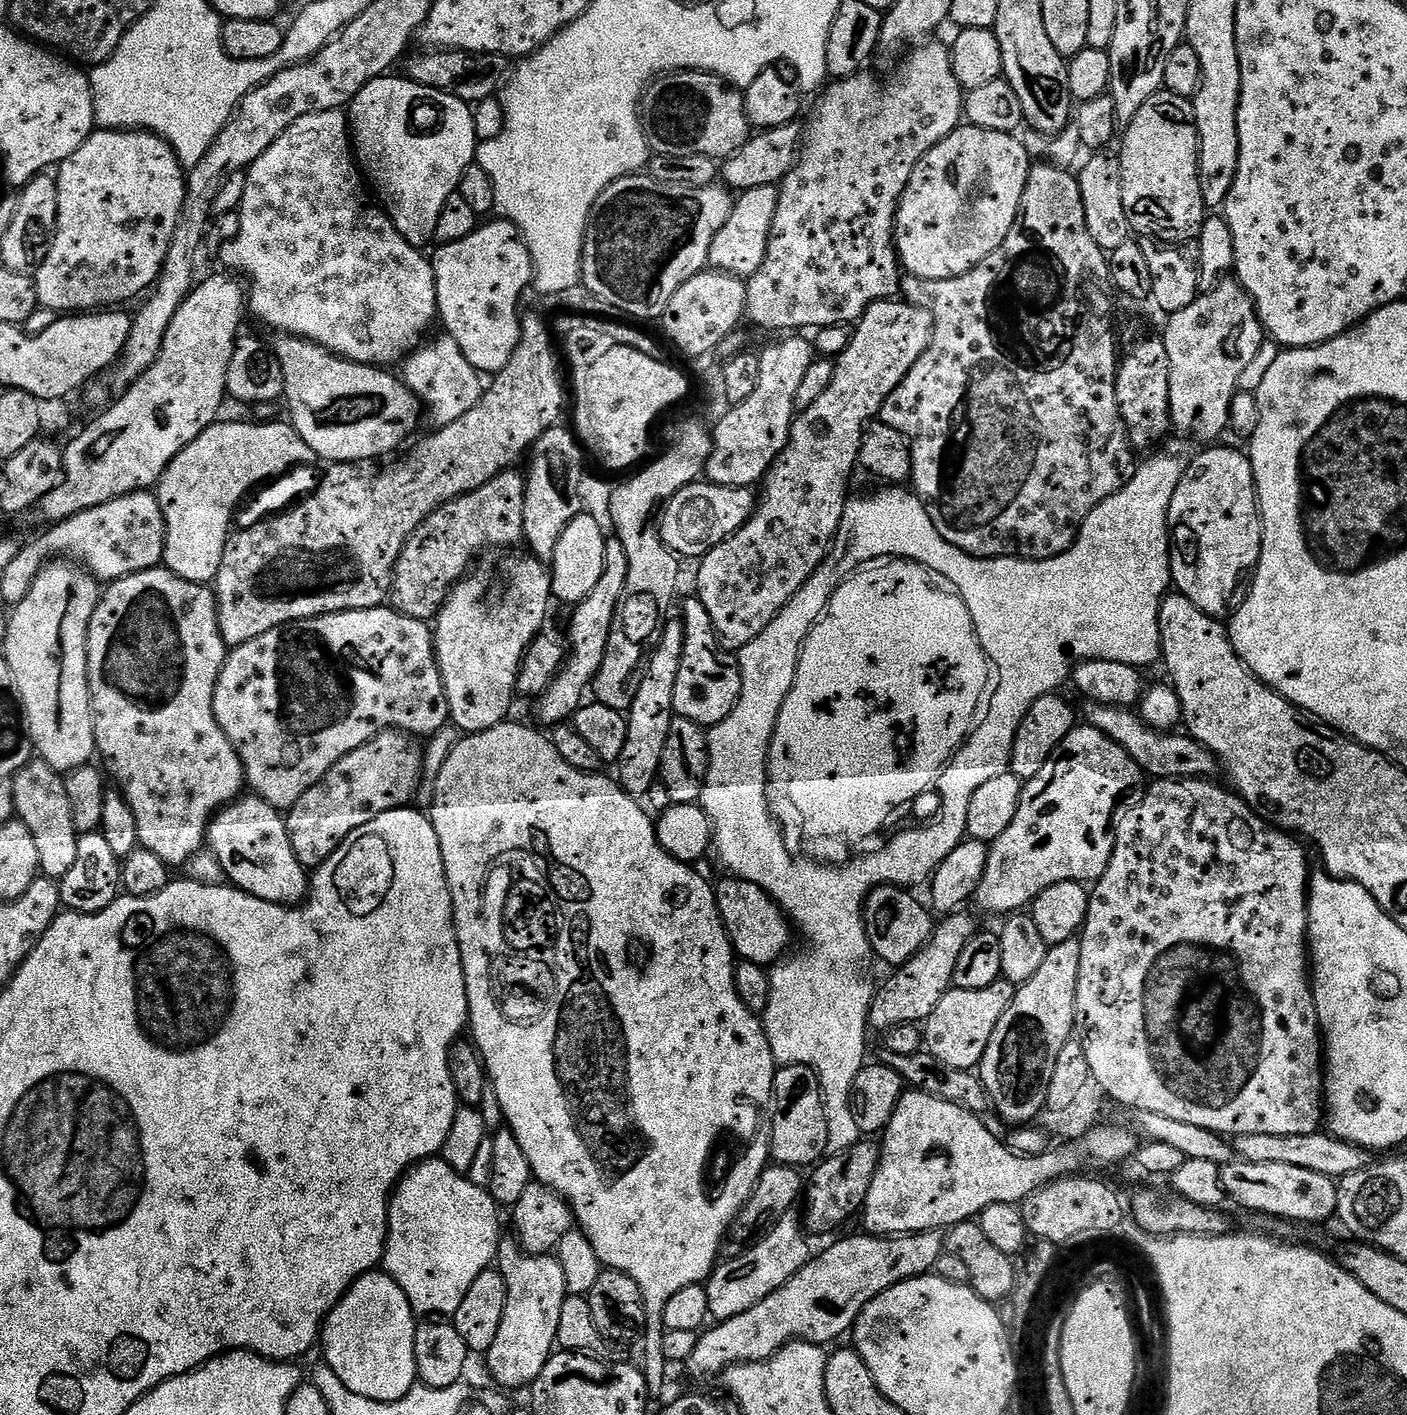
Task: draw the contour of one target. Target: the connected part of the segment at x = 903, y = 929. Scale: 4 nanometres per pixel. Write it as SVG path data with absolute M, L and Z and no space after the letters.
M880 884L872 889L864 900L864 925L875 959L885 960L891 966L910 962L927 945L934 931L933 913L929 905L916 896L911 896L909 889L894 884Z

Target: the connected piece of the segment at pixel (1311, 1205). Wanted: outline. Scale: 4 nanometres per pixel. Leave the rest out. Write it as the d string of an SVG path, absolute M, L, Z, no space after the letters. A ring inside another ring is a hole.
M1233 1162L1223 1165L1222 1186L1227 1199L1248 1208L1249 1213L1261 1212L1283 1220L1297 1220L1299 1224L1319 1225L1336 1216L1337 1181L1331 1176L1314 1174L1314 1170L1302 1170L1302 1166L1278 1166L1278 1162Z

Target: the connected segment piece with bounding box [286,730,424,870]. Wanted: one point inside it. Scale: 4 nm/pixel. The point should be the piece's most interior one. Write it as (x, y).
(381, 776)

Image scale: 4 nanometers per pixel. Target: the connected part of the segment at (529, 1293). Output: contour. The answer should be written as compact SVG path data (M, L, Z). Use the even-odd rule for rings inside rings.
M515 1238L501 1239L496 1260L508 1287L506 1310L502 1310L502 1326L498 1326L498 1335L494 1337L494 1346L490 1346L486 1353L486 1360L501 1389L527 1389L536 1383L538 1374L542 1374L557 1347L558 1318L562 1302L569 1296L566 1274L562 1274L562 1266L555 1255L533 1256L531 1252L524 1251Z

